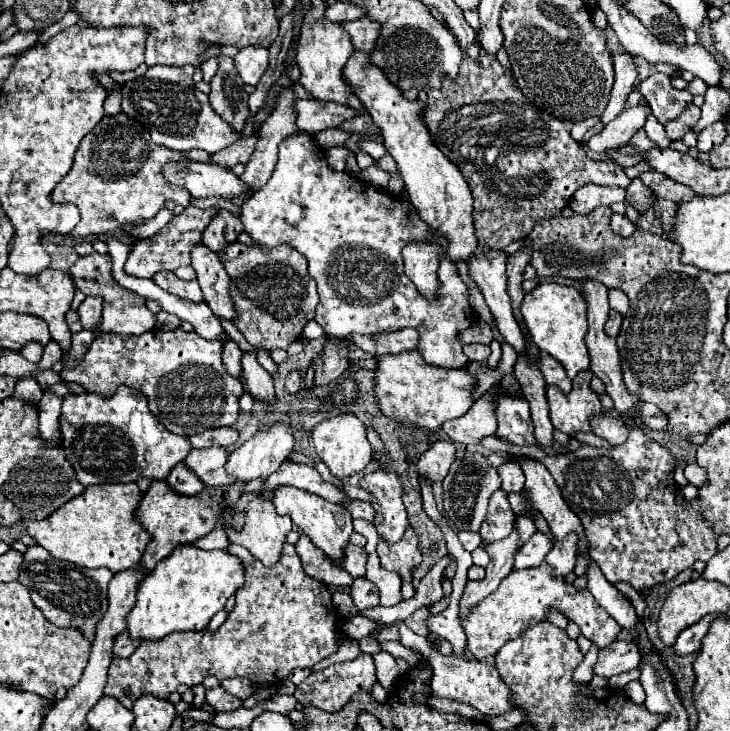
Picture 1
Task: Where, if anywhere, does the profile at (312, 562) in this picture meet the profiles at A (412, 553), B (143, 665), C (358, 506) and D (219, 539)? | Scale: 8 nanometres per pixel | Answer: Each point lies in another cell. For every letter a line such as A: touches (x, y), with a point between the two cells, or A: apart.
A: apart
B: touches (305, 570)
C: apart
D: apart

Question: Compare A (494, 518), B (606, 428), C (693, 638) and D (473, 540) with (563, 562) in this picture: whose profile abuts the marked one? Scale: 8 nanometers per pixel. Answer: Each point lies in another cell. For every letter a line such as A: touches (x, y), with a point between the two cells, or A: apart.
A: apart
B: apart
C: apart
D: apart

